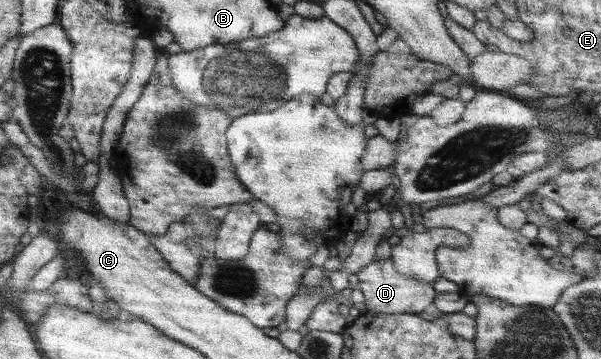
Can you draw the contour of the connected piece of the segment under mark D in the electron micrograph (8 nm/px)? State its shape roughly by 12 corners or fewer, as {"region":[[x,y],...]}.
{"region":[[392,257],[357,273],[371,315],[433,308],[430,283],[404,277]]}

